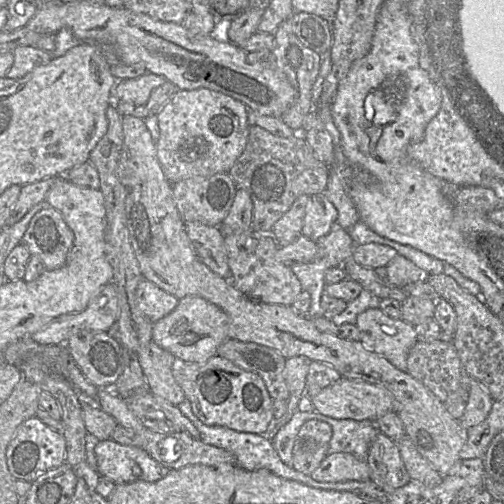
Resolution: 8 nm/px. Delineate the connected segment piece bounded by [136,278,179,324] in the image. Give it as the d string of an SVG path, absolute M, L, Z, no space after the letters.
M144 278L138 284L137 306L153 324L170 314L176 308L178 301L175 296Z

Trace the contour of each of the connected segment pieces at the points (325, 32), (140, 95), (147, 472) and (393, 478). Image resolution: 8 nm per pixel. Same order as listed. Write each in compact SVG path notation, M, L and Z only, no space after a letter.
M294 12L287 23L293 34L319 55L329 51L333 42L332 23L307 12Z
M146 73L138 78L116 81L112 89L112 100L130 102L134 105L145 105L151 92L162 86L166 79L163 76Z
M111 439L100 441L95 447L97 472L115 484L134 481L156 482L164 478L170 468L164 467L136 446L119 444Z
M379 432L371 443L366 461L370 467L370 480L385 493L390 493L411 481L397 443Z

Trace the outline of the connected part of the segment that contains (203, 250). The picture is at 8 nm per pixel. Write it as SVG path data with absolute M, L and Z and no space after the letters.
M191 221L185 222L185 228L197 258L220 277L231 279L227 252L220 227Z

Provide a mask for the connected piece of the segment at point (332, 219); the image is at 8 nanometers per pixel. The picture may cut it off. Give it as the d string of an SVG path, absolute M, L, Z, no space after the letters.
M325 193L309 196L302 235L316 242L329 233L337 220L337 211Z

